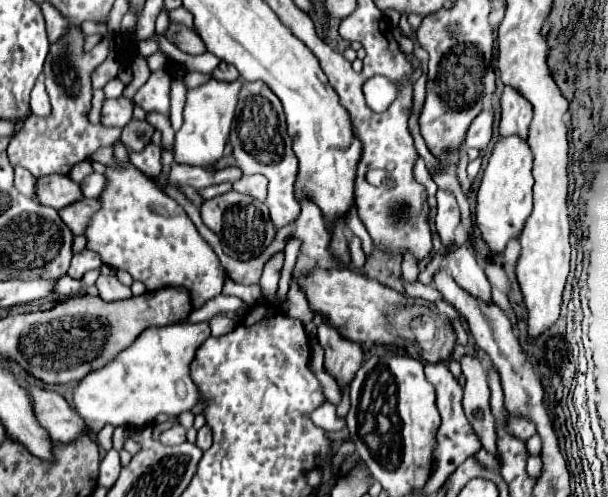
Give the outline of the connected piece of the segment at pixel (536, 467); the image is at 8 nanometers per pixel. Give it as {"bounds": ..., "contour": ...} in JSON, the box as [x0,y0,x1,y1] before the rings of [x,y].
{"bounds":[526,455,542,478],"contour":[[[540,455],[529,456],[526,464],[526,472],[530,477],[537,478],[542,470],[542,460]]]}

